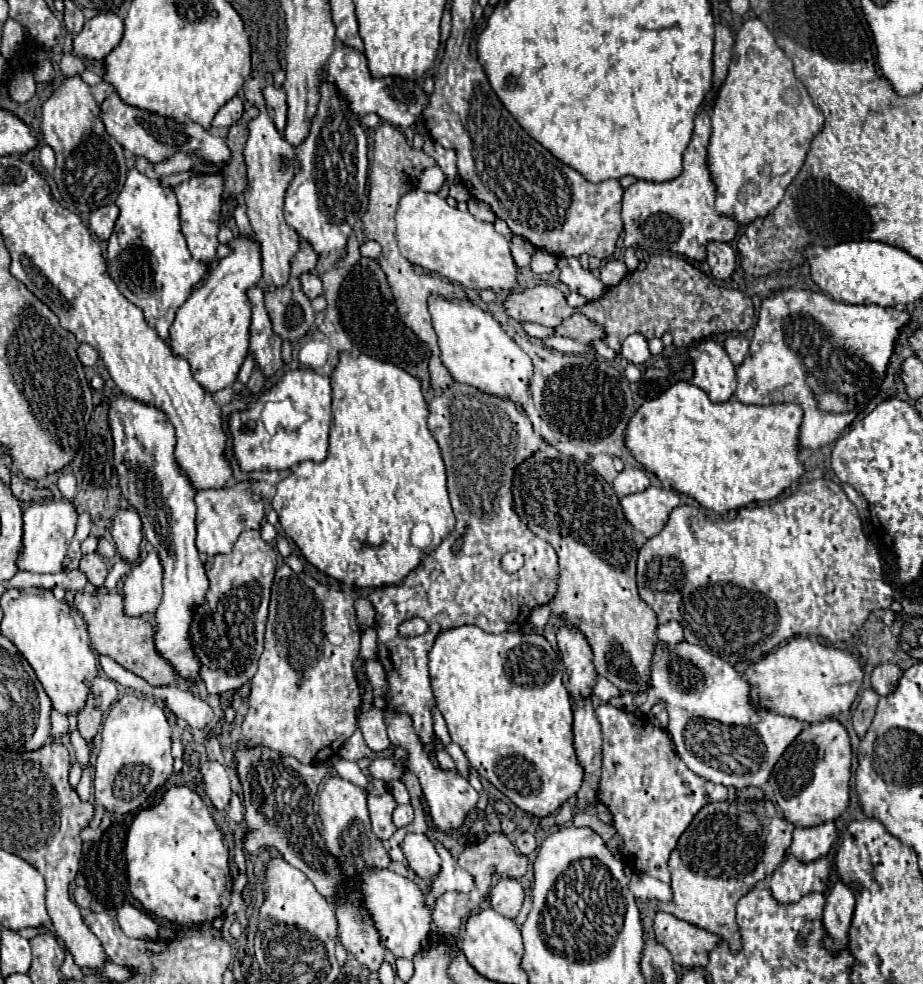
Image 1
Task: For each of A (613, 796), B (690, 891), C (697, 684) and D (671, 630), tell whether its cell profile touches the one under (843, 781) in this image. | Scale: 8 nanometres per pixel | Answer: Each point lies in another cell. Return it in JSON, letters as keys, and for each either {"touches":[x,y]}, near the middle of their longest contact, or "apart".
{"A":"apart","B":{"touches":[779,811]},"C":{"touches":[782,754]},"D":"apart"}

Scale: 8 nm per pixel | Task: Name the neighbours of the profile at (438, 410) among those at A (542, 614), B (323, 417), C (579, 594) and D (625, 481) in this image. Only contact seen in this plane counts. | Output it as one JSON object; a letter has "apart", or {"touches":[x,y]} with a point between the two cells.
{"A":{"touches":[533,609]},"B":"apart","C":{"touches":[531,528]},"D":"apart"}

